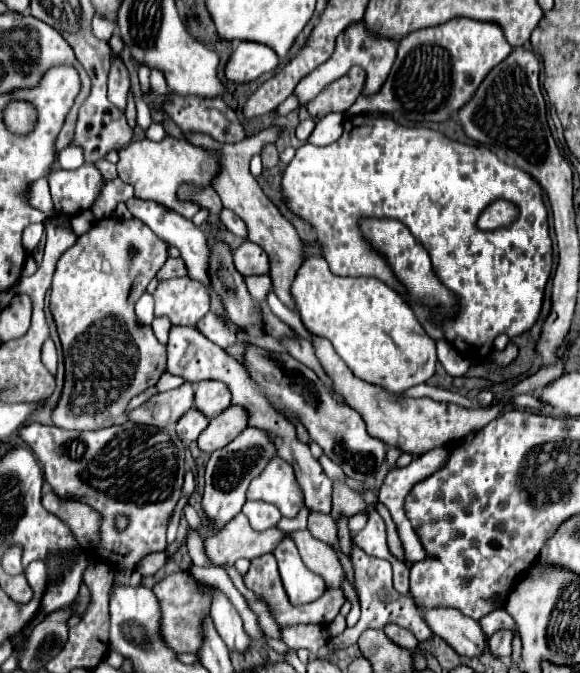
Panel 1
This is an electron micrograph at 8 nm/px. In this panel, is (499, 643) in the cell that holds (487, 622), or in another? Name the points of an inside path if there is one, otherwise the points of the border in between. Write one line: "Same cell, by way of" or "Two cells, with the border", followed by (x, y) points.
Two cells, with the border (489, 637), (493, 636), (494, 632), (501, 631), (501, 629), (504, 628), (509, 628), (511, 629), (511, 631), (516, 632)

